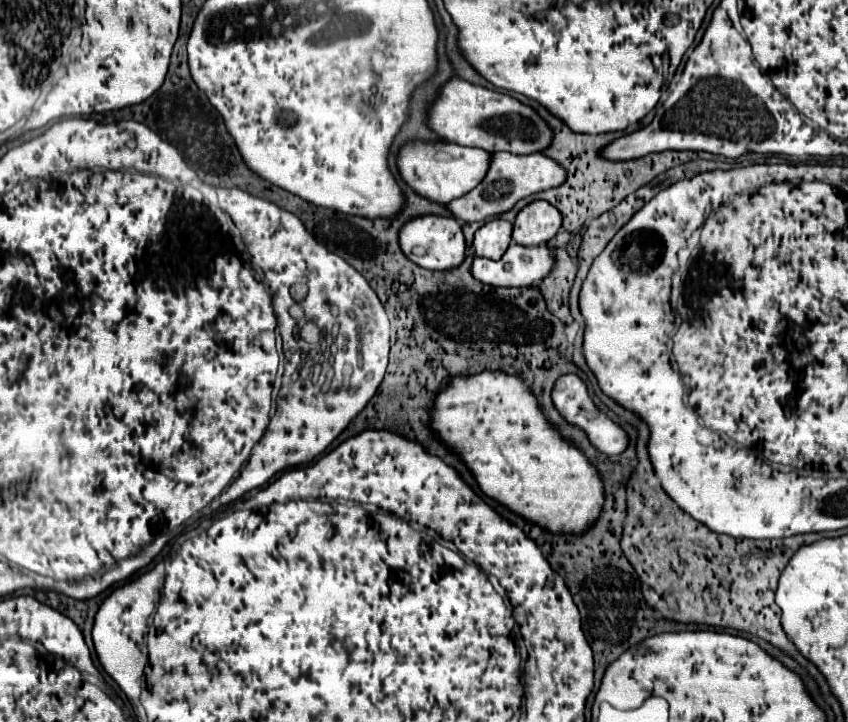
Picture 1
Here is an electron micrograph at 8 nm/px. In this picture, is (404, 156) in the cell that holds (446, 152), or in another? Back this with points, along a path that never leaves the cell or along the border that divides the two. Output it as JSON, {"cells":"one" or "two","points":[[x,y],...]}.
{"cells":"one","points":[[426,150]]}

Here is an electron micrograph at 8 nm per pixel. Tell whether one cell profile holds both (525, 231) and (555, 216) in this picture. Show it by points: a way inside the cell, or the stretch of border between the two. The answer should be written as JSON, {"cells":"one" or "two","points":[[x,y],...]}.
{"cells":"one","points":[[532,224]]}

